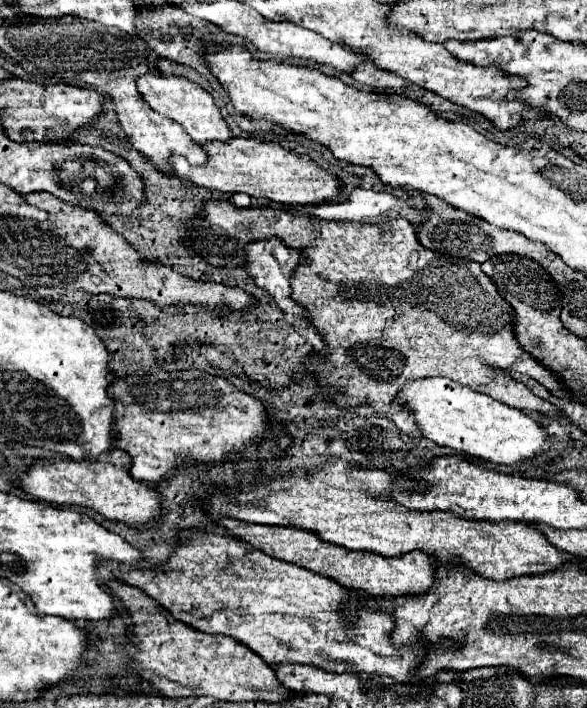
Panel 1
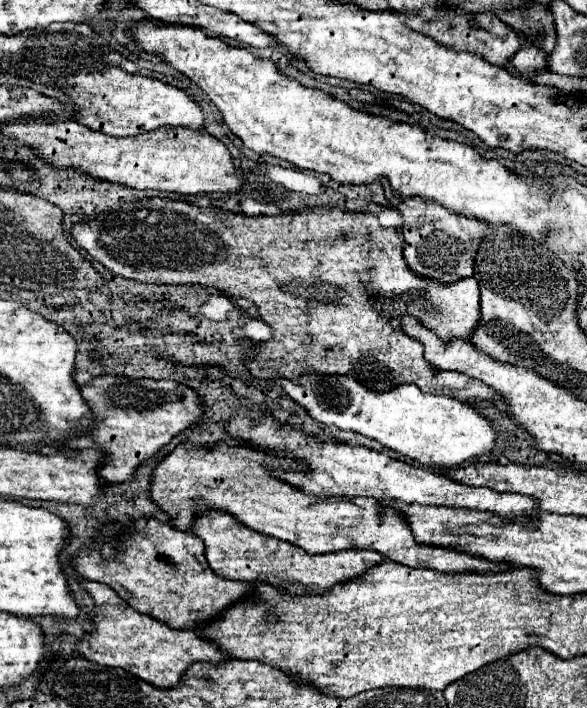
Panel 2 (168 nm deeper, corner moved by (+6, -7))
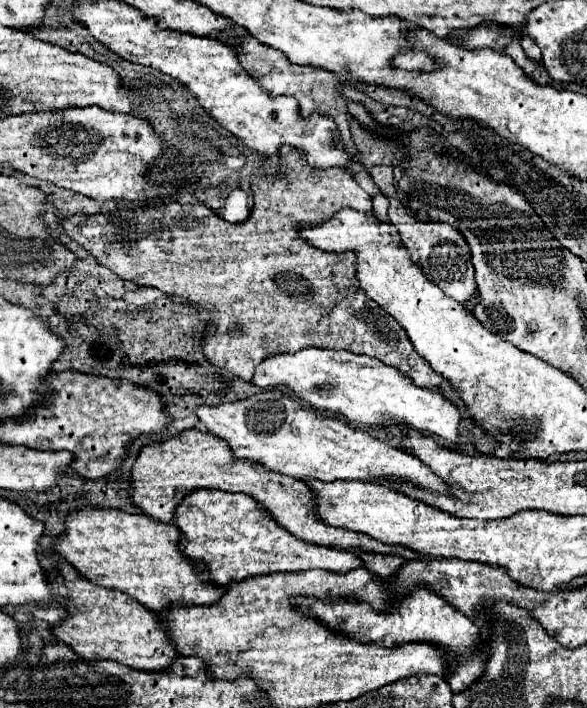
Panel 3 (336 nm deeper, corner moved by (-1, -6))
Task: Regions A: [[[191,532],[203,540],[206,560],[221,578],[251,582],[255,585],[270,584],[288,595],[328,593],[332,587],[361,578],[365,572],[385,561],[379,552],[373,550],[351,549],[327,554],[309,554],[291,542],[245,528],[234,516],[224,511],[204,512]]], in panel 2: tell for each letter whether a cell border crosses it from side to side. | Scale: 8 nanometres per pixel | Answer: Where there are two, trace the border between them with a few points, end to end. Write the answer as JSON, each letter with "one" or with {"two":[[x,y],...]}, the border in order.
{"A":"one"}

